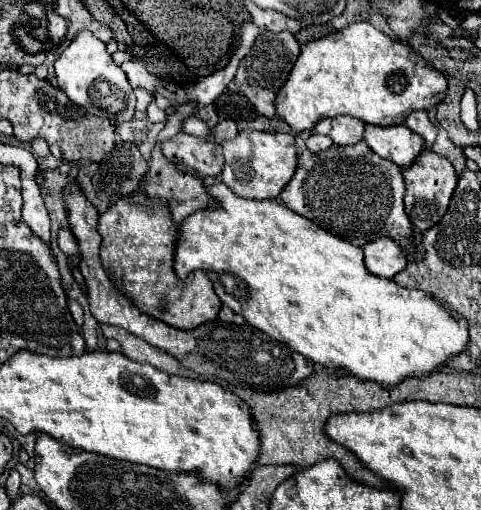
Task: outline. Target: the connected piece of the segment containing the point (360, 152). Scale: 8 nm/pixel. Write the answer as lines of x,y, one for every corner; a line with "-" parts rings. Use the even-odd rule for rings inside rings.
357,142
353,146
331,146
331,150
317,152
317,154
305,150
299,156
295,176
285,186
285,190
279,194
279,198
285,202
287,208
309,218
319,228
351,242
353,246
363,248
367,242
387,236
387,238
393,238
395,242
399,242
403,252
411,254
417,248
413,244
413,226
405,214
403,196
405,196
405,182
403,182
401,168
389,160
379,158
365,142

